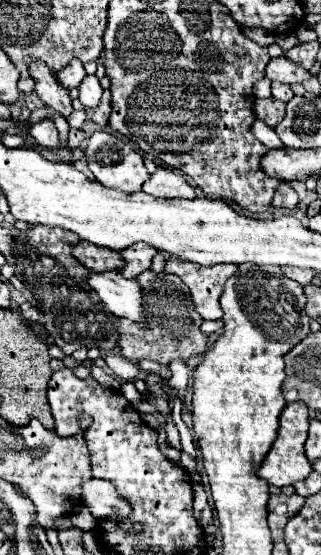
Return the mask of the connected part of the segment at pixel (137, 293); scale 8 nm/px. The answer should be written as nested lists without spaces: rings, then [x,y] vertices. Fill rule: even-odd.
[[[90,272],[90,288],[114,316],[128,318],[140,328],[146,328],[146,316],[142,316],[142,286],[136,280],[124,278],[120,272]]]

